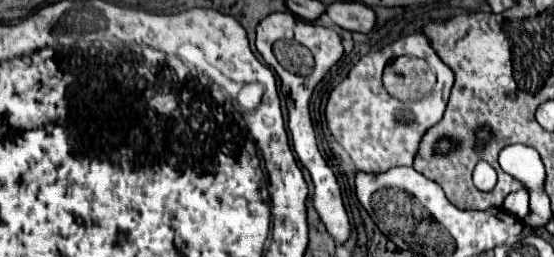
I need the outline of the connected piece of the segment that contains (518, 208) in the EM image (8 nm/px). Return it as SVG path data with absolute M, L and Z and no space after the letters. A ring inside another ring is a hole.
M519 190L517 194L511 194L507 196L505 204L503 204L505 210L509 210L509 214L517 216L519 220L525 220L525 216L529 214L529 200L525 198L525 192Z

